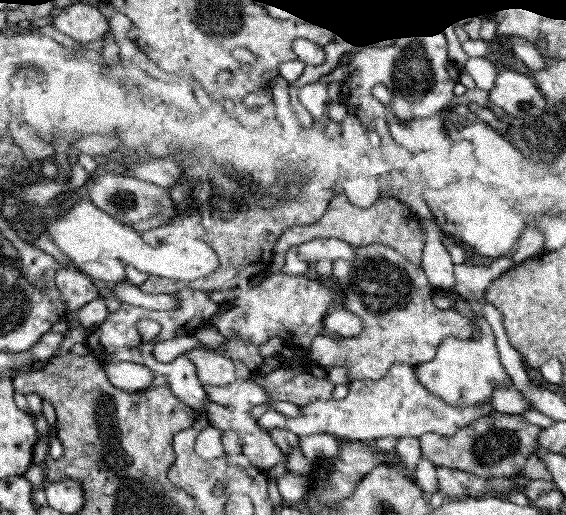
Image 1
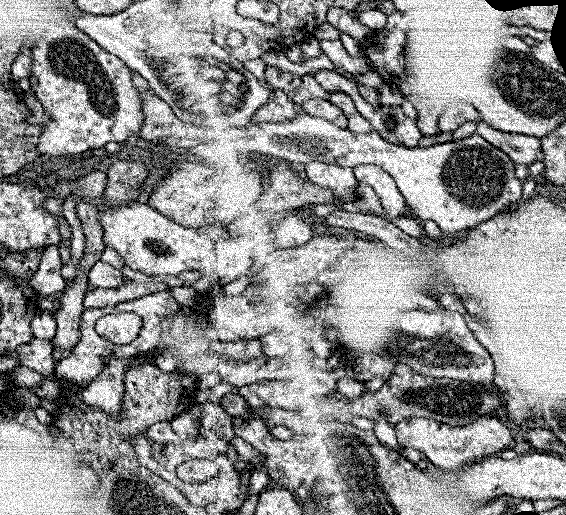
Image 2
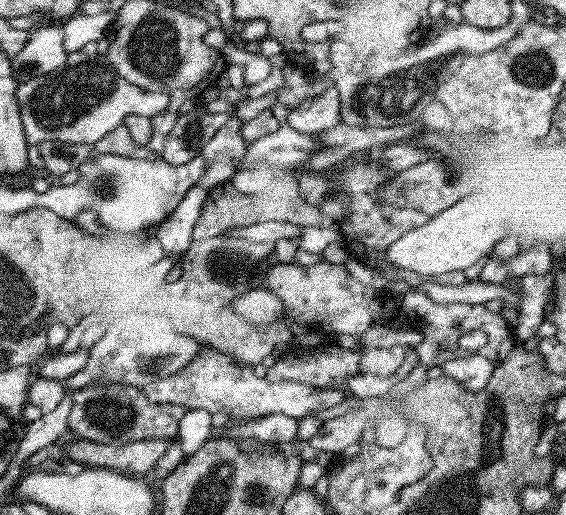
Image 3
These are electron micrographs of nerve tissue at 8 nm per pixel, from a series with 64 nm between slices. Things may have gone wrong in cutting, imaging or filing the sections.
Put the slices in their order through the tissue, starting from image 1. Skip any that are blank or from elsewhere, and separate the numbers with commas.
1, 3, 2

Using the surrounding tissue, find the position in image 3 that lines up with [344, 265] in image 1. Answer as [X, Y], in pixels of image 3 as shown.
[268, 246]

